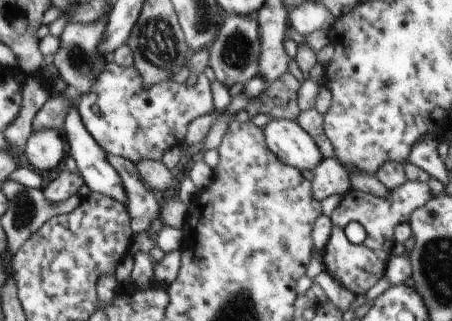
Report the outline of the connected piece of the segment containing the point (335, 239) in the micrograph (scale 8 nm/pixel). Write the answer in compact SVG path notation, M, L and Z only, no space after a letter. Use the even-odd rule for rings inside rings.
M406 181L385 197L375 197L351 188L330 216L332 228L329 241L321 253L326 272L355 296L365 295L386 274L395 244L395 228L409 223L412 213L427 204L431 196L427 181ZM350 222L358 222L367 232L362 244L351 244L345 236L345 227Z

